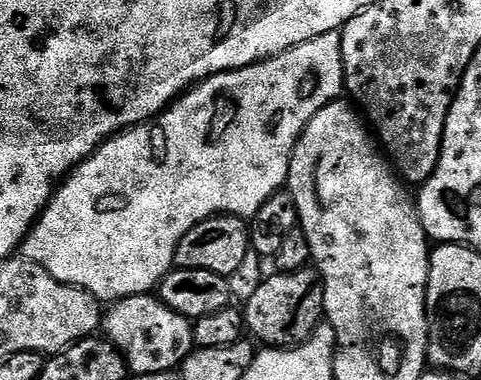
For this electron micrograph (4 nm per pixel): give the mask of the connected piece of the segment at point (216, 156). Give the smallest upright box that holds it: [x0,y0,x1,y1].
[19,30,345,304]

